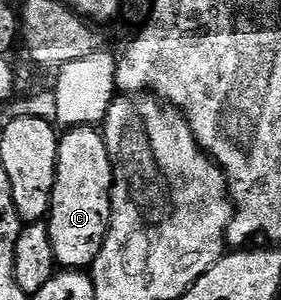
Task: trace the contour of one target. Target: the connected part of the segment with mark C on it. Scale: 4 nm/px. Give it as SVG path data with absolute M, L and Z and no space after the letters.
M98 128L68 129L60 136L51 212L46 222L56 266L83 271L95 264L111 225L111 188L115 181L107 144Z

